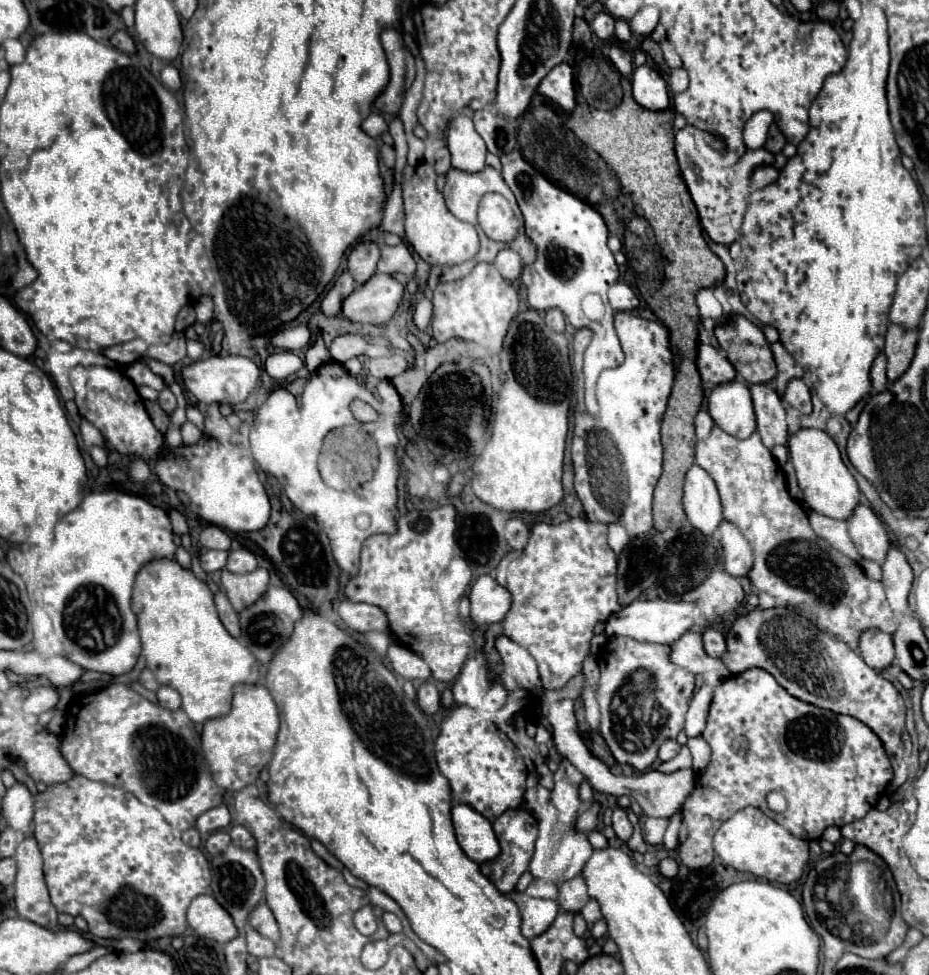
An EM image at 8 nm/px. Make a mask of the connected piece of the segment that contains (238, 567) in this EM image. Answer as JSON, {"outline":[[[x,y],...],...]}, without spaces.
{"outline":[[[231,550],[229,552],[229,562],[225,566],[229,572],[235,574],[247,574],[257,568],[257,558],[249,550]]]}

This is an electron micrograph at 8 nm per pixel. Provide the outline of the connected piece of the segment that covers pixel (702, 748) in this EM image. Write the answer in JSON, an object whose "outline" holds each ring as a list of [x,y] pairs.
{"outline":[[[697,736],[697,738],[689,738],[687,746],[689,746],[691,756],[693,756],[693,770],[695,772],[705,770],[705,766],[709,764],[709,754],[711,754],[709,744],[701,736]]]}

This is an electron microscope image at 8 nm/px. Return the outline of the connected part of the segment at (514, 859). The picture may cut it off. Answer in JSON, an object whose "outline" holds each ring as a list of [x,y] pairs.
{"outline":[[[517,808],[501,814],[501,818],[493,822],[493,830],[501,844],[501,860],[511,858],[511,864],[505,868],[503,878],[495,880],[495,886],[499,892],[509,894],[521,874],[529,868],[538,835],[538,823],[531,812]]]}

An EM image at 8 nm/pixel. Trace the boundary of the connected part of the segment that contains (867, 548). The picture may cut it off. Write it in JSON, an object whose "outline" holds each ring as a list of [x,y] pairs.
{"outline":[[[859,504],[853,516],[847,520],[847,524],[849,524],[849,536],[857,546],[857,552],[863,558],[883,564],[885,554],[889,552],[891,540],[887,536],[887,530],[881,518],[869,506]]]}

